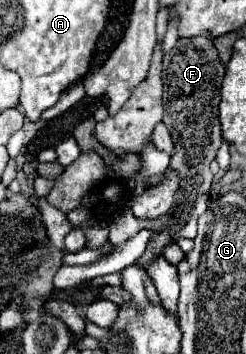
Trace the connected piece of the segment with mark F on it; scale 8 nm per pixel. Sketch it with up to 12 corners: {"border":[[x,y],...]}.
{"border":[[212,38],[164,56],[164,124],[180,190],[138,266],[194,238],[208,208],[226,68]]}

